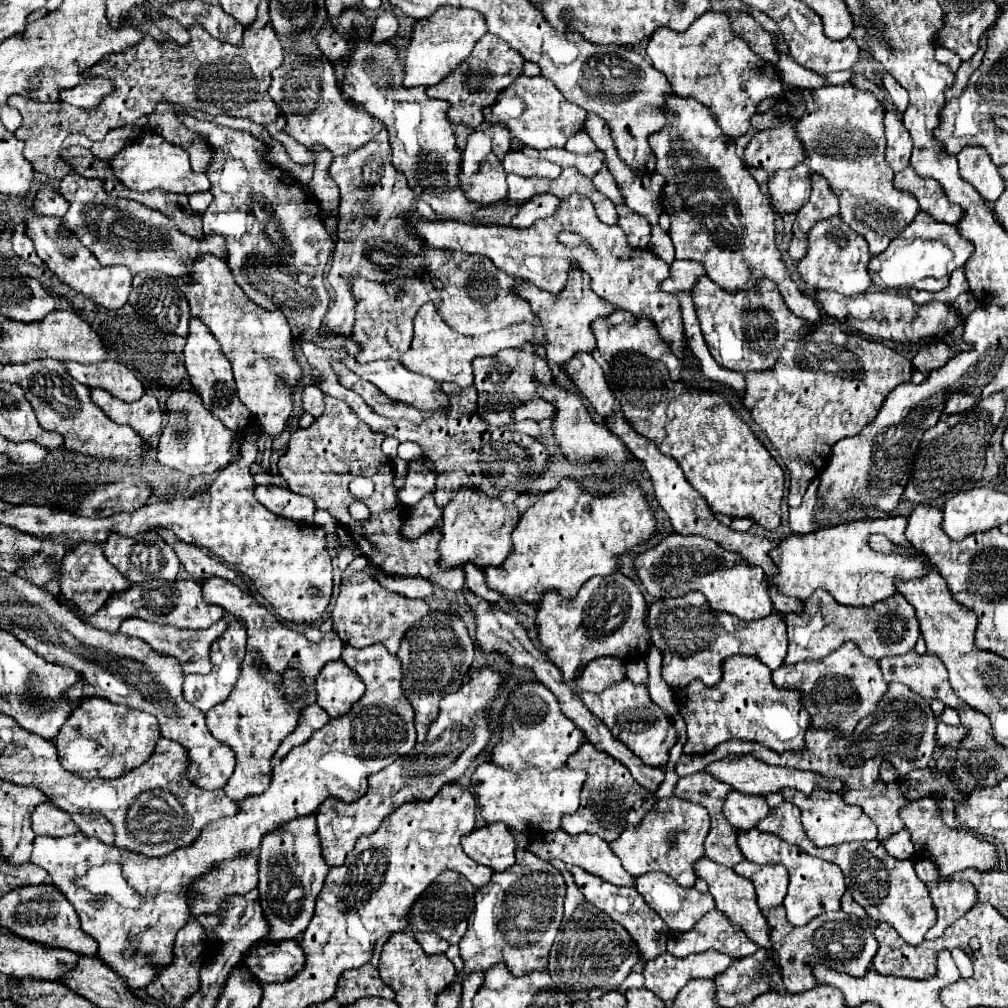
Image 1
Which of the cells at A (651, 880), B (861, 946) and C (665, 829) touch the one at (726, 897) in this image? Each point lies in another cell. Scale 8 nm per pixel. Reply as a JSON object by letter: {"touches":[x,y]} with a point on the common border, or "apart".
{"A":{"touches":[713,898]},"B":{"touches":[769,933]},"C":{"touches":[693,865]}}

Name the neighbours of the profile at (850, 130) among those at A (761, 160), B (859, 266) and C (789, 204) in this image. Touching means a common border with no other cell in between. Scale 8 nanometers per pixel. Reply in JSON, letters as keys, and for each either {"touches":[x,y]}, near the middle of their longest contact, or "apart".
{"A":{"touches":[797,137]},"B":{"touches":[858,233]},"C":{"touches":[809,166]}}

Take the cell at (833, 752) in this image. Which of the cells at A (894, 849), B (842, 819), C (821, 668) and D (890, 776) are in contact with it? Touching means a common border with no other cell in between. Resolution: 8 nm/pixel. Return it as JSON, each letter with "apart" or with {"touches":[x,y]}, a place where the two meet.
{"A":{"touches":[892,834]},"B":{"touches":[863,812]},"C":{"touches":[856,724]},"D":{"touches":[893,766]}}

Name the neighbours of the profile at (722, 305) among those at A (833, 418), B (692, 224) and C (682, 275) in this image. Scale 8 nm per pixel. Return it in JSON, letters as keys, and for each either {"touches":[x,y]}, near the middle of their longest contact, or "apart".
{"A":{"touches":[779,352]},"B":{"touches":[753,284]},"C":{"touches":[694,282]}}

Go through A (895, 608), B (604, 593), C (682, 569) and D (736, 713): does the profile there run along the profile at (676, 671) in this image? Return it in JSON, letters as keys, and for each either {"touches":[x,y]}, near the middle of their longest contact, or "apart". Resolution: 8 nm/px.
{"A":{"touches":[788,640]},"B":{"touches":[648,625]},"C":{"touches":[714,608]},"D":{"touches":[722,671]}}

